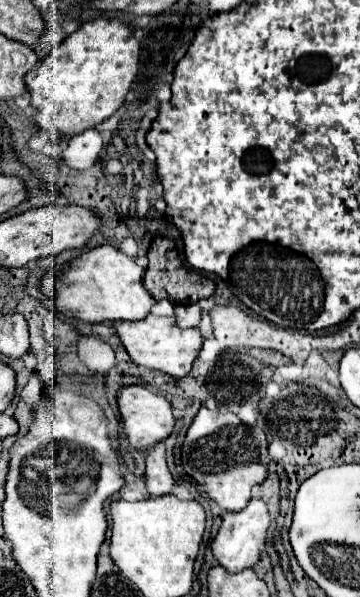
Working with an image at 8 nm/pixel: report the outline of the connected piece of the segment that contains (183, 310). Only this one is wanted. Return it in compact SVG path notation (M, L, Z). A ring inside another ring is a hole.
M179 304L175 306L175 318L181 328L195 328L201 322L201 310L197 304Z

